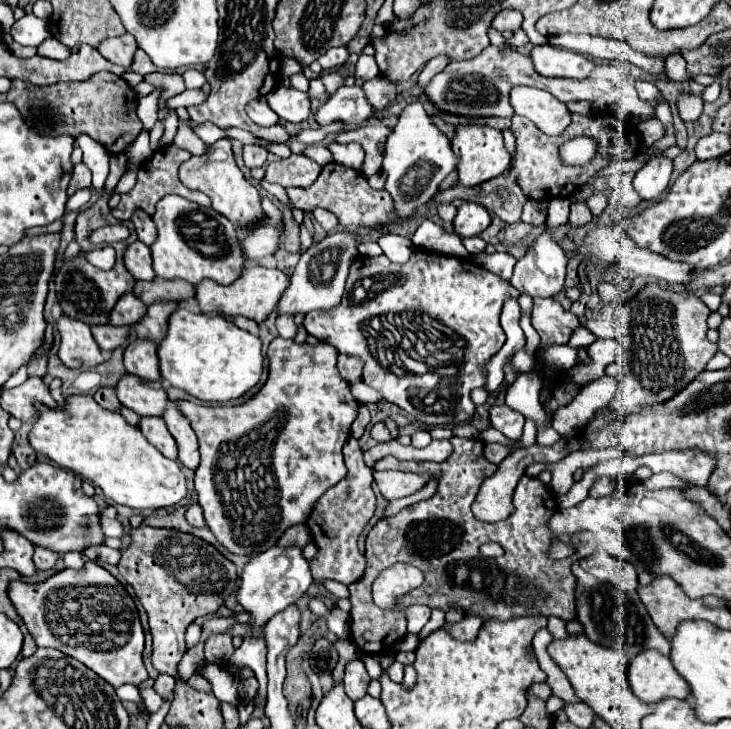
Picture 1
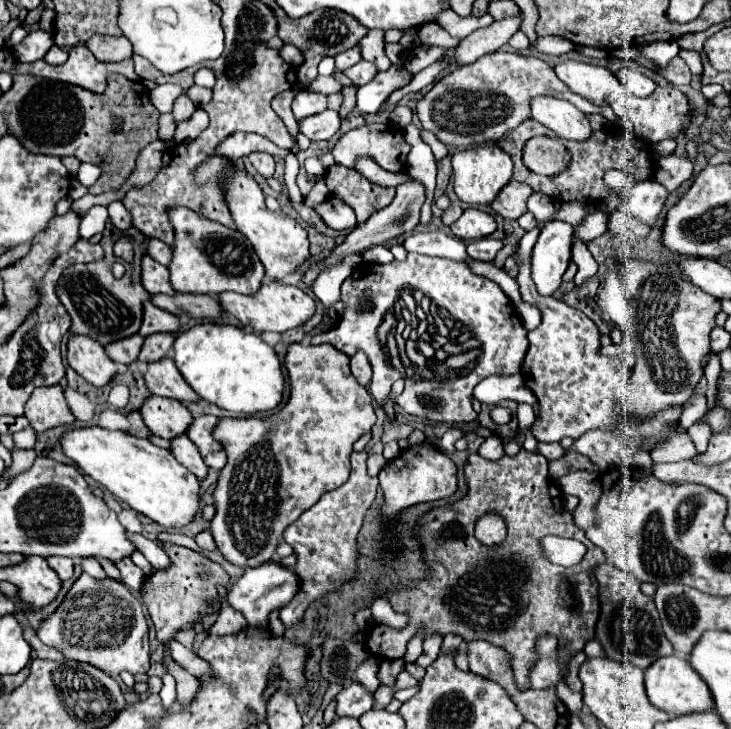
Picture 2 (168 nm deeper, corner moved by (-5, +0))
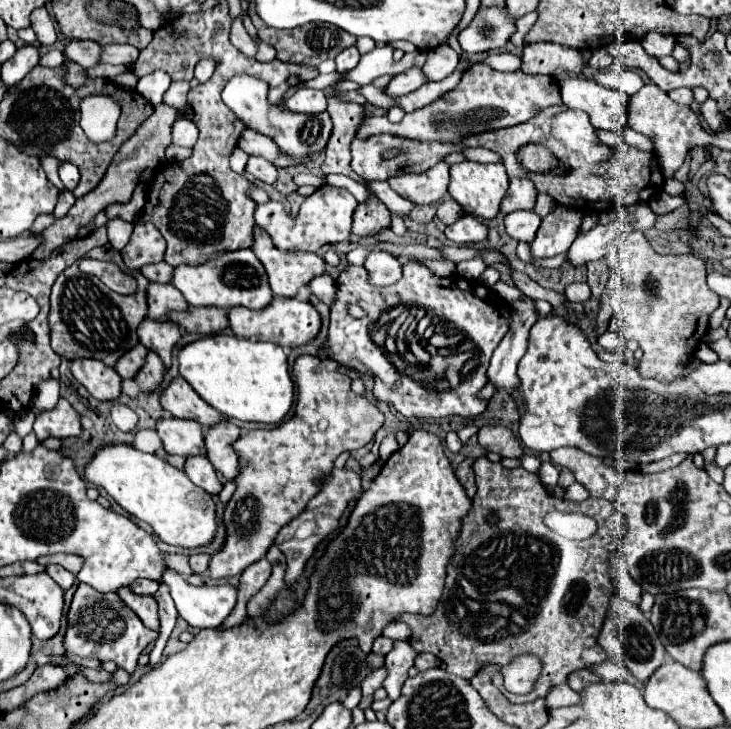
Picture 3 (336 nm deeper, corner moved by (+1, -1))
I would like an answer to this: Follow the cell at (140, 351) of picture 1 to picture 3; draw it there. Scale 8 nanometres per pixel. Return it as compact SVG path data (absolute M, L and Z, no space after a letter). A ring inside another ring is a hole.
M174 377L162 389L160 405L174 417L200 421L204 429L208 425L224 421L224 417L214 407L210 407L202 397L198 397L198 393L182 377Z

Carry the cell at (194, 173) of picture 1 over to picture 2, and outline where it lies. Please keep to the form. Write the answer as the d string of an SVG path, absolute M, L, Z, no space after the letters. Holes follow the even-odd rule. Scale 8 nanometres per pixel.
M220 156L210 158L208 162L204 162L204 166L200 166L200 170L196 170L196 178L204 184L210 176L214 174L222 174L226 176L224 188L226 188L226 196L228 196L228 206L232 212L232 218L238 226L238 230L250 240L252 248L256 250L260 262L266 268L266 276L270 280L282 280L286 274L296 272L304 260L310 258L310 250L308 250L308 236L306 230L292 218L288 218L284 212L272 212L266 208L264 204L264 194L262 188L256 184L256 180L246 172L236 172L234 168L228 166L228 162Z

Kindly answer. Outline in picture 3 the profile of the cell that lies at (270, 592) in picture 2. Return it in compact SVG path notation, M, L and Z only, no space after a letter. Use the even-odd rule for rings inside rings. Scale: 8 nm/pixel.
M170 567L164 569L162 583L170 587L170 595L176 603L178 615L188 625L198 629L218 627L230 615L238 601L238 587L194 587L186 583L184 577Z

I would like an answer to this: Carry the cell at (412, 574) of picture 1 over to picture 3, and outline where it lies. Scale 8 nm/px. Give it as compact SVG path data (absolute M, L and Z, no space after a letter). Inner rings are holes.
M380 667L380 669L376 669L376 671L372 671L364 681L362 681L362 701L360 701L360 707L362 709L366 709L372 701L372 693L378 689L378 687L382 687L382 683L384 683L384 679L386 679L386 667Z

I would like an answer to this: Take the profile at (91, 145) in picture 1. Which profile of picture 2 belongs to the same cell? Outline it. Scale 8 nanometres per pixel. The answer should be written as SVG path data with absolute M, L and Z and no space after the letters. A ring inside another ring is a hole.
M80 164L78 172L76 172L74 176L76 176L76 180L78 180L82 186L90 188L90 186L100 178L100 168L98 168L96 164Z

